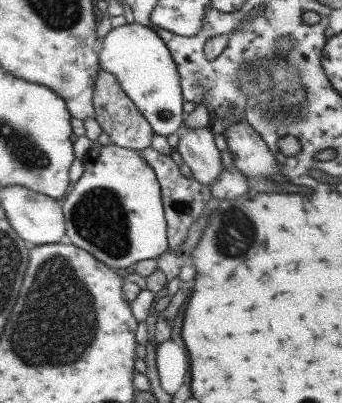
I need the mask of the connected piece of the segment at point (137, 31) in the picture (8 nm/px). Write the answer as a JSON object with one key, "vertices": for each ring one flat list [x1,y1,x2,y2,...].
{"vertices":[[137,22,118,26,103,38,98,56,100,67,115,75,122,91,150,122,155,134,168,136,184,125,181,76,169,48,155,30]]}

